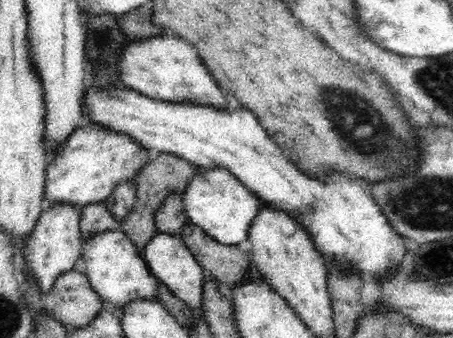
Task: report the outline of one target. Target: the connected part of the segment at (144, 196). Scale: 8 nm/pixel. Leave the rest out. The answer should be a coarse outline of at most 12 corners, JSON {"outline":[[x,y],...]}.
{"outline":[[175,154],[148,161],[135,178],[136,205],[119,226],[140,253],[155,210],[183,194],[199,168]]}

